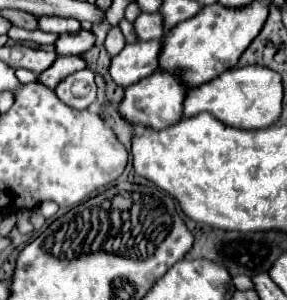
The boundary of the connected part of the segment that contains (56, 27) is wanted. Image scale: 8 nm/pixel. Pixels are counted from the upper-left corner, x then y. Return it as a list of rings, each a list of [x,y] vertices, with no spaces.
[[[37,17],[37,27],[45,33],[55,33],[55,35],[63,35],[63,33],[77,33],[81,31],[81,25],[77,19],[71,17]]]

